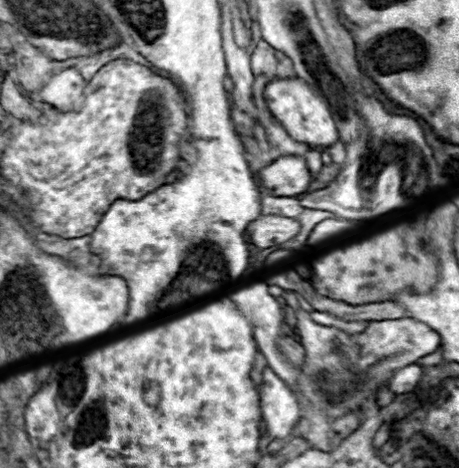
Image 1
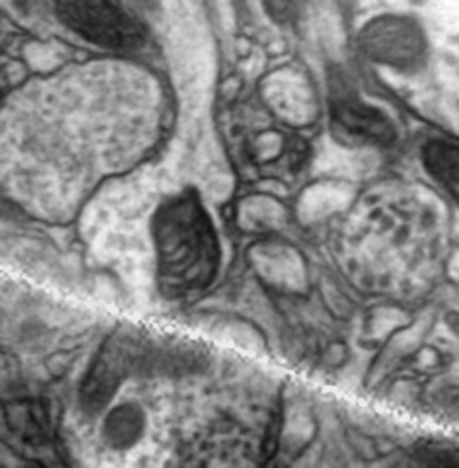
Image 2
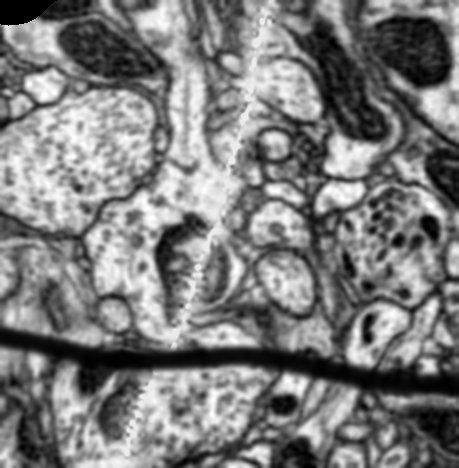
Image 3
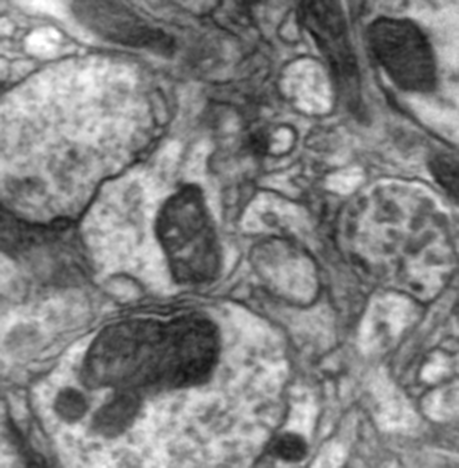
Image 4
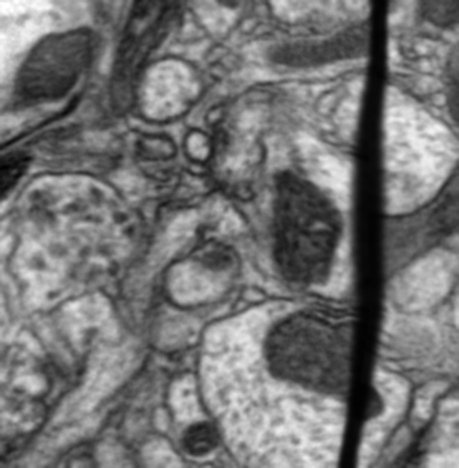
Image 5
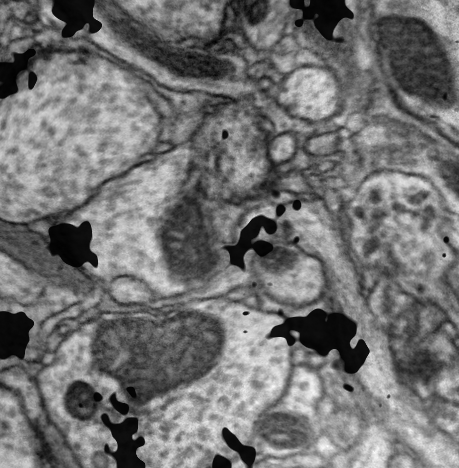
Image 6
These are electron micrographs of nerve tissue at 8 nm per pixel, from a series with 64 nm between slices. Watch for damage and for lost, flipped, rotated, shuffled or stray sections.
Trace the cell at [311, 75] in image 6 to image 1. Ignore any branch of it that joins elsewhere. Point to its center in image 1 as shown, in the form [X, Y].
[304, 114]

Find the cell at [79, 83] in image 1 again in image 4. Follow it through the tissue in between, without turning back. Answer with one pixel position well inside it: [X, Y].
[43, 42]

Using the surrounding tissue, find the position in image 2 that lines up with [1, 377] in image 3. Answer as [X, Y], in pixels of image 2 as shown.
[6, 383]

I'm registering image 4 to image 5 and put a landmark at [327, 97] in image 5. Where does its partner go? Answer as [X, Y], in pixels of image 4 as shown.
[156, 95]

